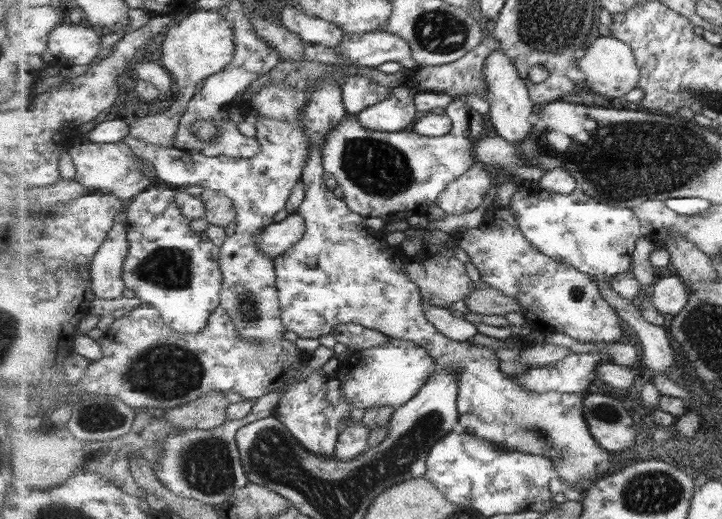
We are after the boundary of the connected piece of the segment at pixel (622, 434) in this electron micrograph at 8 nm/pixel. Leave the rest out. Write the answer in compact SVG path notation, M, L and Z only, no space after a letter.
M587 394L585 417L593 437L608 451L627 452L637 446L637 428L621 400L607 394Z

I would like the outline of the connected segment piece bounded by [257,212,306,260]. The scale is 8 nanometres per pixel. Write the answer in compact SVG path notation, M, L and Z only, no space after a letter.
M297 213L289 215L285 220L271 224L257 236L257 246L272 260L281 257L305 236L306 222Z

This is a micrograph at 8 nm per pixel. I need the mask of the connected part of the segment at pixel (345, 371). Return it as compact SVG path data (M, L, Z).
M390 338L385 344L360 350L341 363L344 392L351 401L351 418L347 426L362 420L363 412L375 406L394 406L396 409L418 396L431 376L435 374L435 357L415 341Z

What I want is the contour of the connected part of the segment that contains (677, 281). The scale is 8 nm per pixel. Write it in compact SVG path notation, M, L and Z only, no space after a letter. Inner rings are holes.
M673 271L670 276L655 284L653 297L646 304L656 308L670 319L679 315L690 302L690 287L679 273Z

